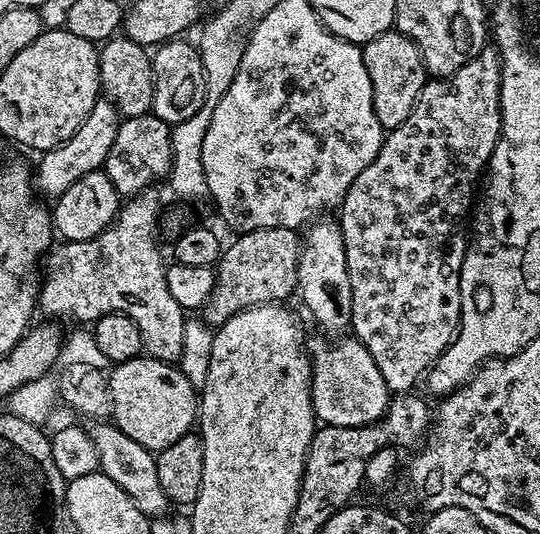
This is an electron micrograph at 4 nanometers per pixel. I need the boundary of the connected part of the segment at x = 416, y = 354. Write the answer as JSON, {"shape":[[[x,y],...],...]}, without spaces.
{"shape":[[[485,48],[465,68],[457,68],[448,78],[431,78],[419,93],[415,107],[409,112],[405,121],[398,123],[395,130],[386,135],[383,147],[377,156],[367,165],[365,172],[353,180],[353,184],[343,197],[341,209],[338,211],[337,225],[343,231],[345,244],[345,260],[349,268],[349,284],[351,285],[351,325],[354,337],[373,356],[377,368],[381,368],[381,376],[385,376],[385,384],[392,395],[398,396],[414,391],[415,381],[422,379],[430,370],[432,364],[447,350],[451,339],[456,337],[459,328],[459,309],[461,308],[461,292],[459,291],[459,277],[461,264],[465,260],[465,252],[469,245],[468,235],[463,235],[463,213],[471,202],[471,185],[480,181],[479,173],[484,173],[485,167],[491,161],[491,153],[501,142],[503,129],[503,91],[501,90],[501,60],[499,51],[494,48]]]}

